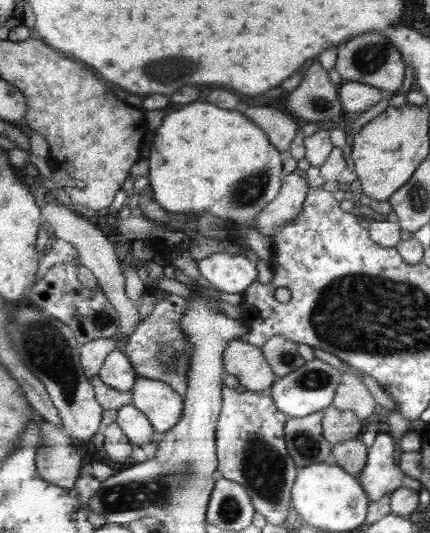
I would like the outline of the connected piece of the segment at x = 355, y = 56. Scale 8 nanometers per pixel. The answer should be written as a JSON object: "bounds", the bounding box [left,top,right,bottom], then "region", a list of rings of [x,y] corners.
{"bounds":[335,33,406,94],"region":[[[360,33],[358,37],[348,40],[342,47],[336,49],[338,59],[336,59],[335,68],[340,73],[341,79],[348,81],[358,81],[372,85],[380,91],[390,91],[394,94],[400,90],[406,73],[406,65],[398,49],[380,33]]]}

